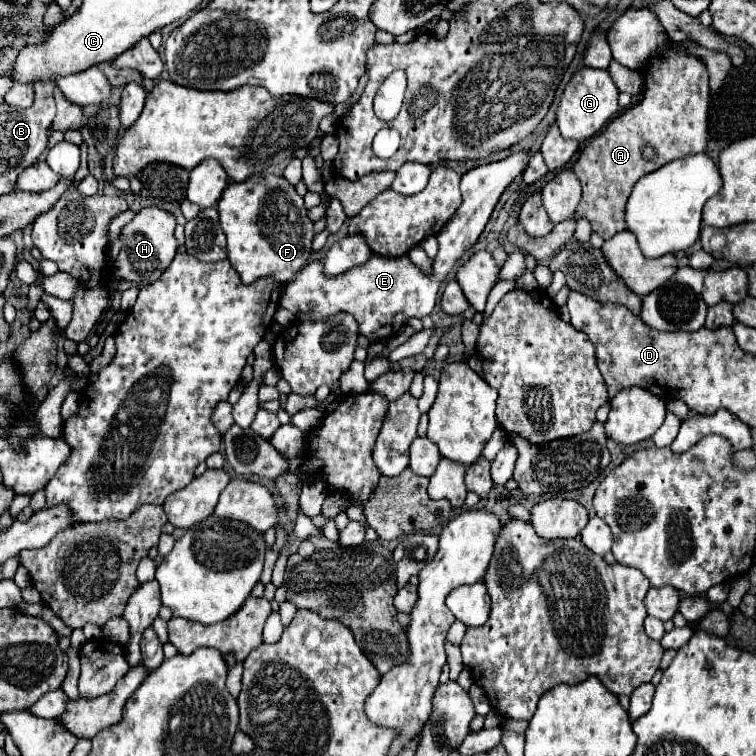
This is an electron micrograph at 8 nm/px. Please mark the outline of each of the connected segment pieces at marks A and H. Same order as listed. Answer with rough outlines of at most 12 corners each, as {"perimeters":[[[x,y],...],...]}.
{"perimeters":[[[668,42],[642,100],[574,164],[586,218],[624,230],[640,176],[706,152],[708,68]],[[150,206],[120,232],[114,276],[156,282],[178,242],[174,214]]]}

